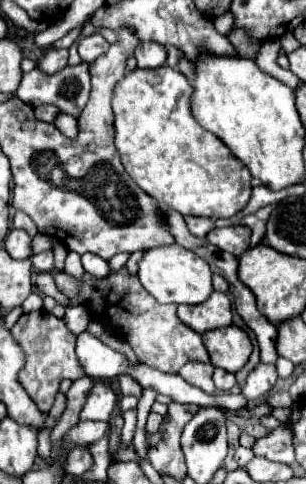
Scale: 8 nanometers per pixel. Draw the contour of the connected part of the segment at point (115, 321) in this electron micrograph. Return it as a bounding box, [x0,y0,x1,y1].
[55,268,209,372]

